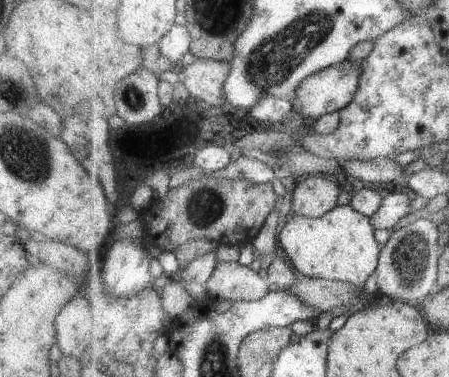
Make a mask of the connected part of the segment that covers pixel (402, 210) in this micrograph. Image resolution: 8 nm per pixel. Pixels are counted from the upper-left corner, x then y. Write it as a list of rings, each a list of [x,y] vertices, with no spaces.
[[[389,188],[383,189],[385,196],[382,208],[371,218],[372,224],[377,230],[392,230],[399,223],[401,217],[409,213],[411,198],[401,191],[392,193]]]

